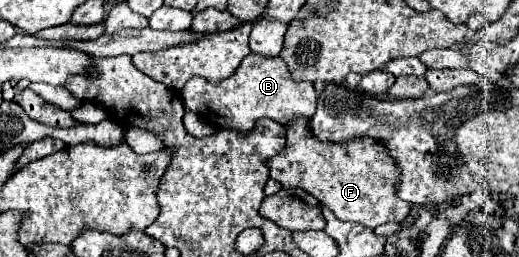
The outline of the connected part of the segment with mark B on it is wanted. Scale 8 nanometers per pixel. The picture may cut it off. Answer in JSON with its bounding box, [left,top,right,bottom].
[179,54,317,130]

